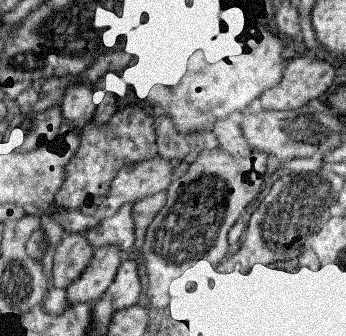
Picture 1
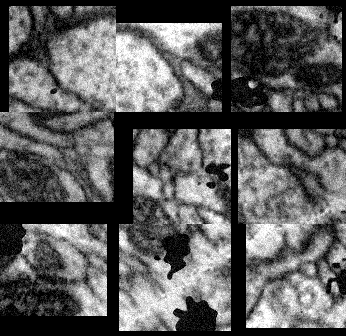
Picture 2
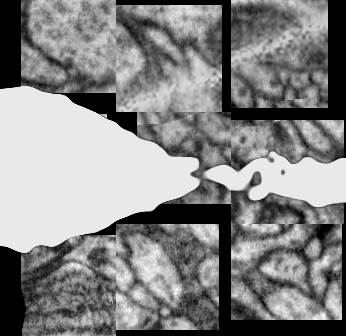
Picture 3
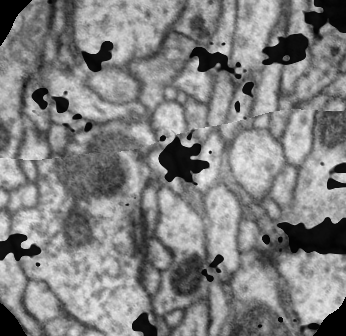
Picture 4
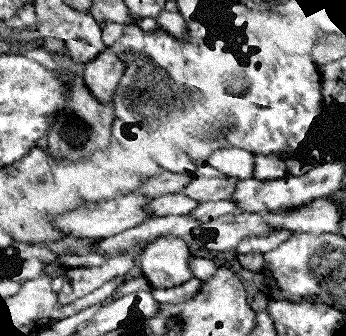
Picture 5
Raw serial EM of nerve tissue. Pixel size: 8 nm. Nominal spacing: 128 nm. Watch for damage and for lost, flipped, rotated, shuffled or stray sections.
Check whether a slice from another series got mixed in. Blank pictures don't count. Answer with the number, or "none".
none

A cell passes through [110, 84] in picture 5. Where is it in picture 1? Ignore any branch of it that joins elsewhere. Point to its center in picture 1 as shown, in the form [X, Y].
[310, 132]

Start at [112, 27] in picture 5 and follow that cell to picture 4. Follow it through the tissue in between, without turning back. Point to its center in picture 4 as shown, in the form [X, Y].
[58, 138]

